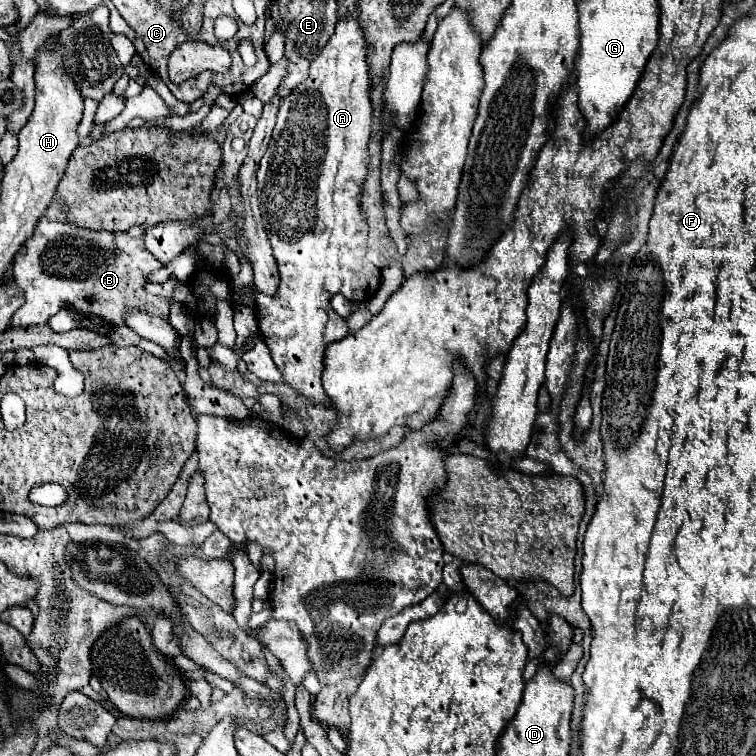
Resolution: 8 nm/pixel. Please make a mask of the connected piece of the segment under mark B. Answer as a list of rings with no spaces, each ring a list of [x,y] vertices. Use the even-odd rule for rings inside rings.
[[[46,216],[40,218],[34,234],[22,250],[14,256],[12,272],[8,276],[10,282],[14,282],[22,294],[24,304],[14,312],[10,326],[34,326],[34,324],[46,324],[50,316],[54,316],[64,304],[74,306],[74,310],[90,316],[100,316],[108,320],[112,326],[122,326],[122,314],[126,308],[140,308],[148,310],[154,316],[168,318],[168,306],[170,302],[162,296],[148,296],[144,290],[146,276],[160,268],[160,262],[146,250],[142,238],[130,238],[126,232],[90,232],[84,228],[74,228],[72,224],[66,224],[62,218],[48,220]]]

